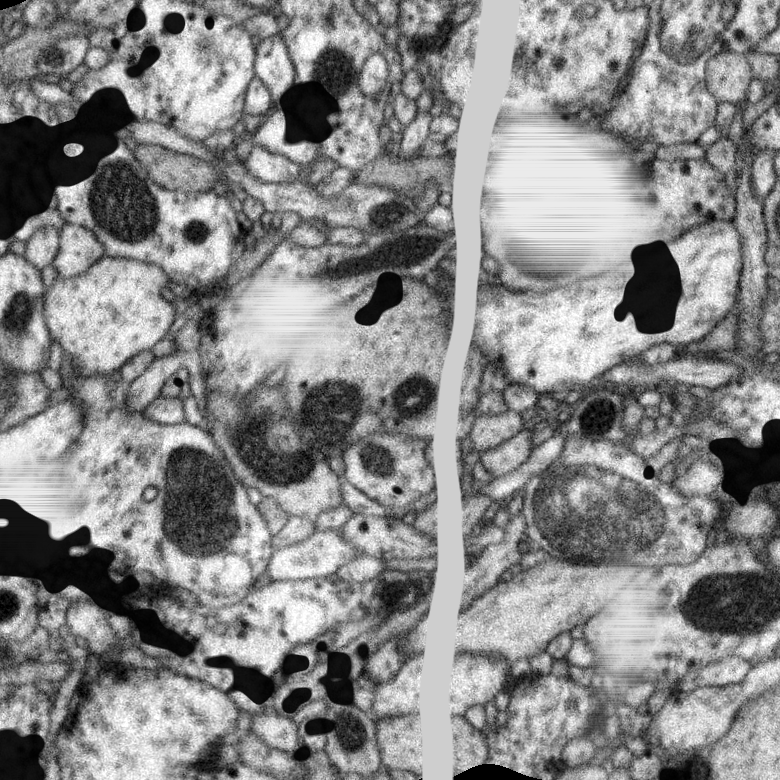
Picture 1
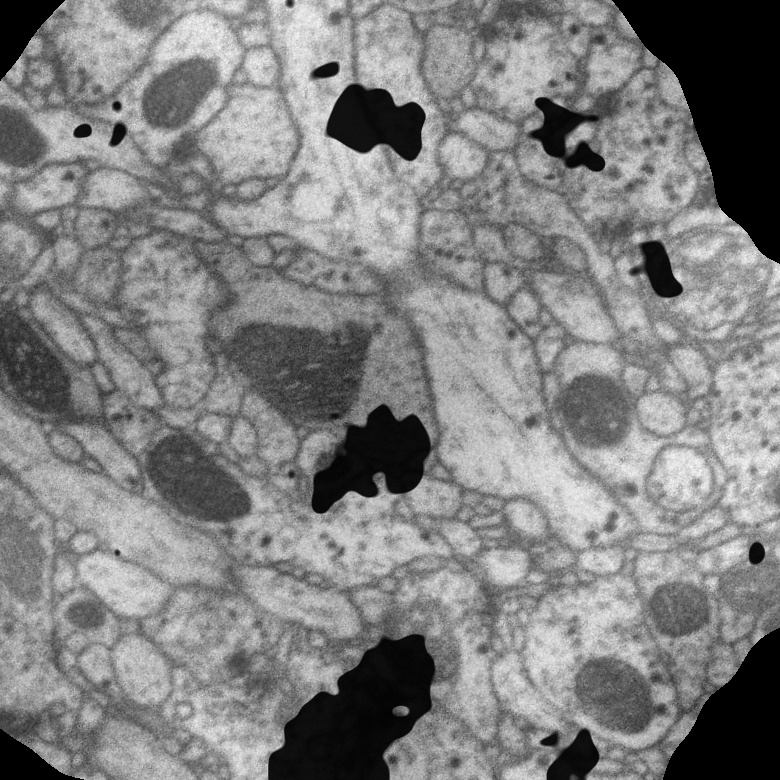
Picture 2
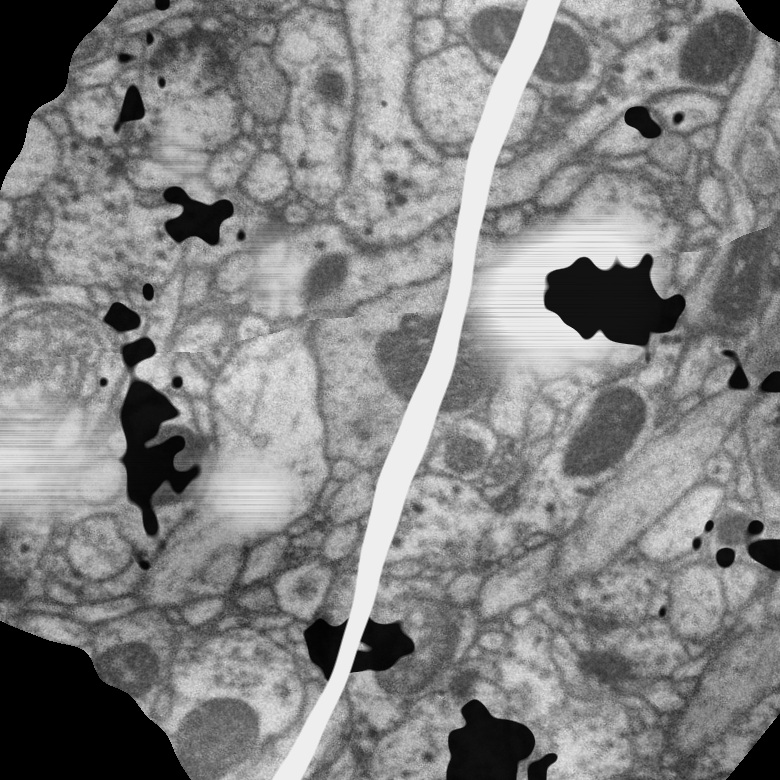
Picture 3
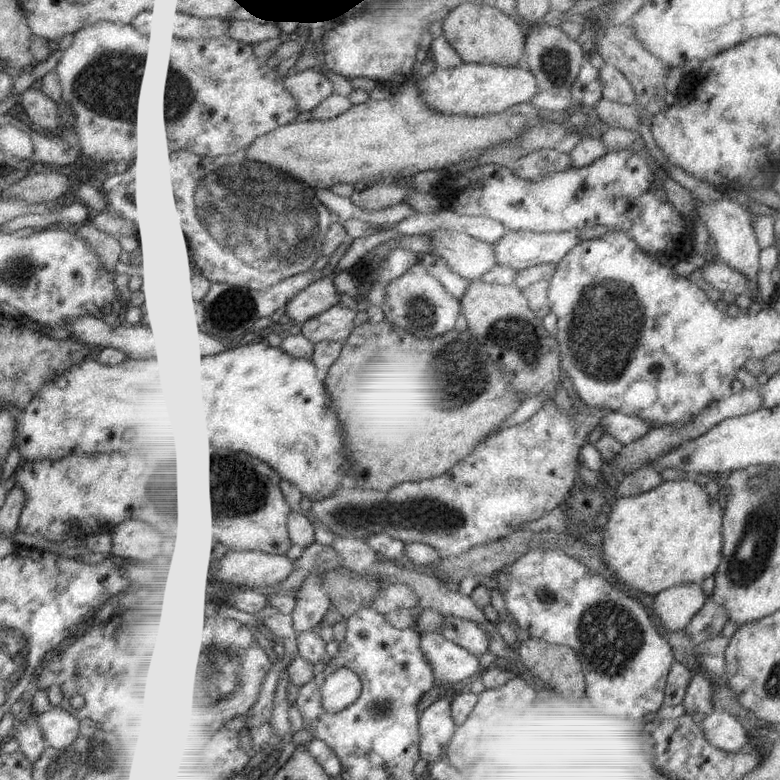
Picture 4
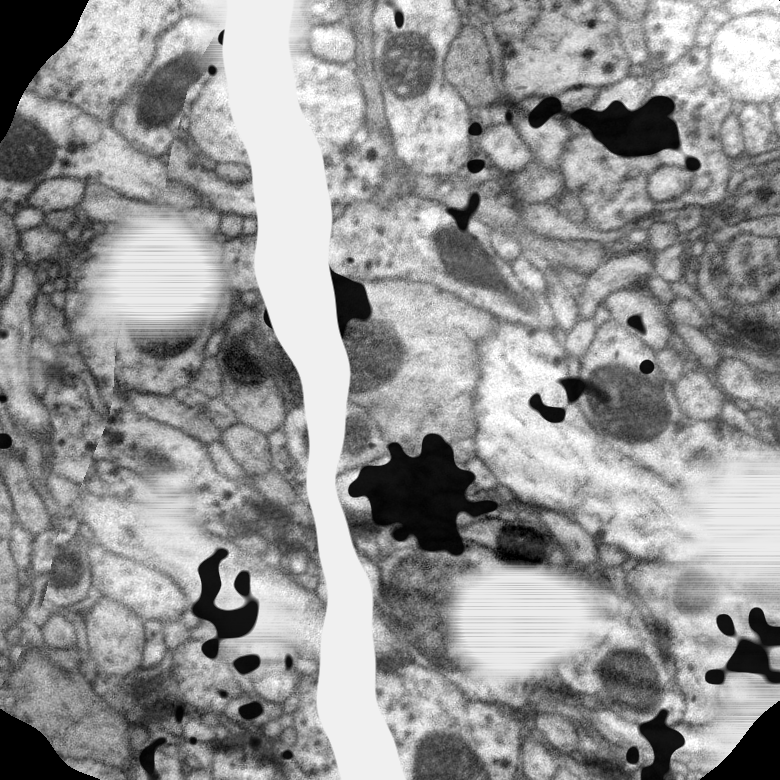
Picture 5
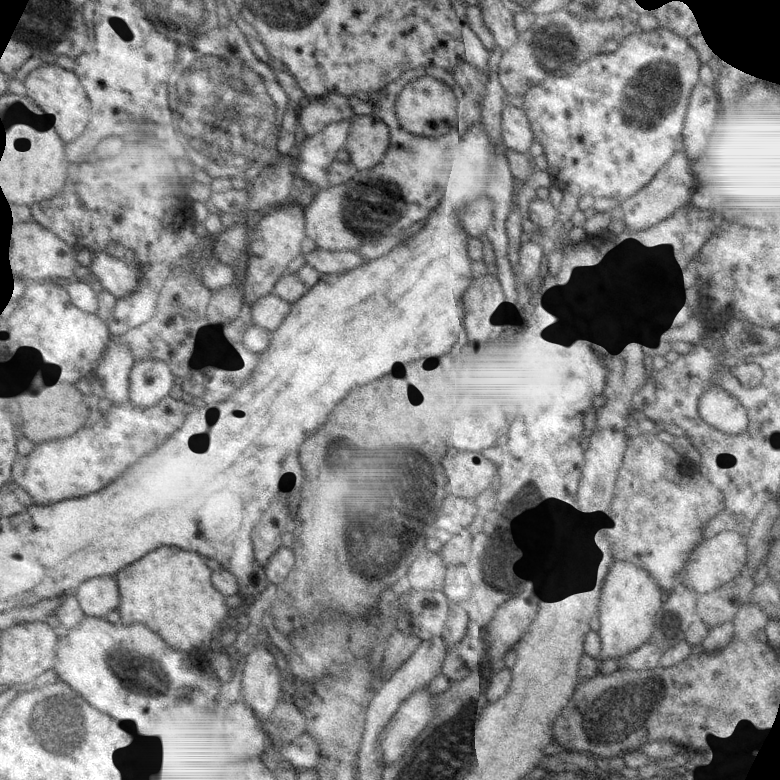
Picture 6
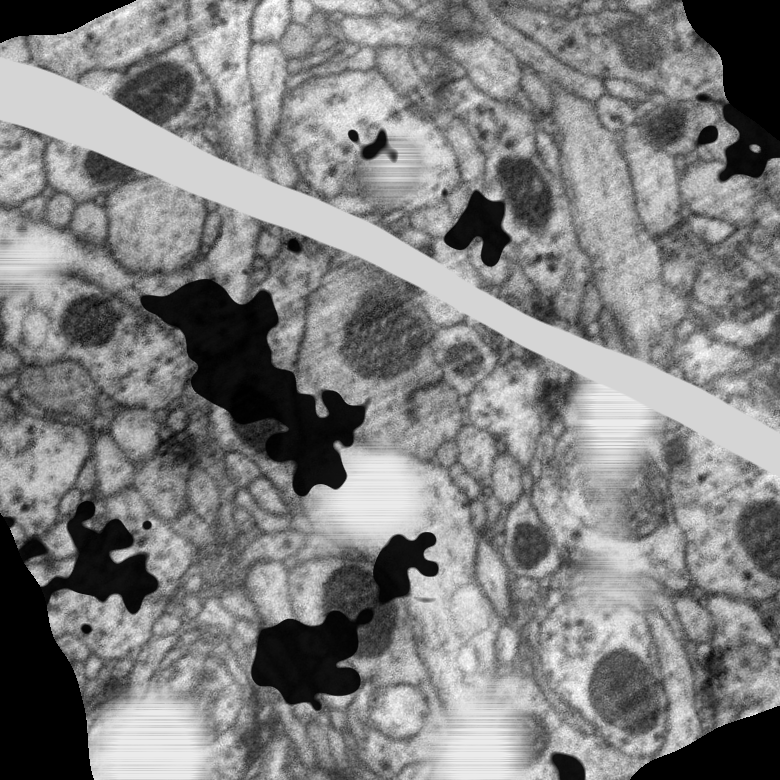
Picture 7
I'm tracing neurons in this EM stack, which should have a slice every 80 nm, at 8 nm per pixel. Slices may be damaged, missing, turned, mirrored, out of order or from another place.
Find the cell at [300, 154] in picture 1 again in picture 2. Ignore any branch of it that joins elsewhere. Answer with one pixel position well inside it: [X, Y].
[494, 133]

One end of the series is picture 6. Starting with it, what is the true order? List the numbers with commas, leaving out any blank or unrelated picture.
6, 2, 3, 7, 5, 4, 1

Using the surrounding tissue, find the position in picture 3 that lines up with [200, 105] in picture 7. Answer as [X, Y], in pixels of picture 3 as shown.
[561, 91]

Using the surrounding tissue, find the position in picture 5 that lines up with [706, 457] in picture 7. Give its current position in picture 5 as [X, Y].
[391, 699]

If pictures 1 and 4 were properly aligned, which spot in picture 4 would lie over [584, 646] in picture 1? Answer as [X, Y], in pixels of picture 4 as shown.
[310, 96]

